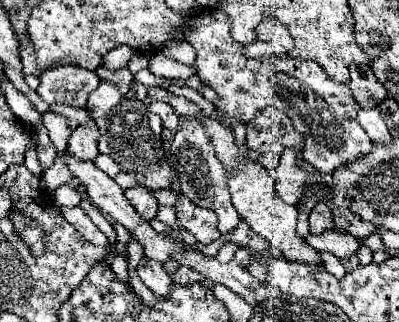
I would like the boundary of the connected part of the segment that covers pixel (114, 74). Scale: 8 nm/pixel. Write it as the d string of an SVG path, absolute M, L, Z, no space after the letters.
M101 65L95 72L101 80L107 80L115 84L120 89L123 98L126 98L134 79L128 67L112 71L107 69L104 65Z

